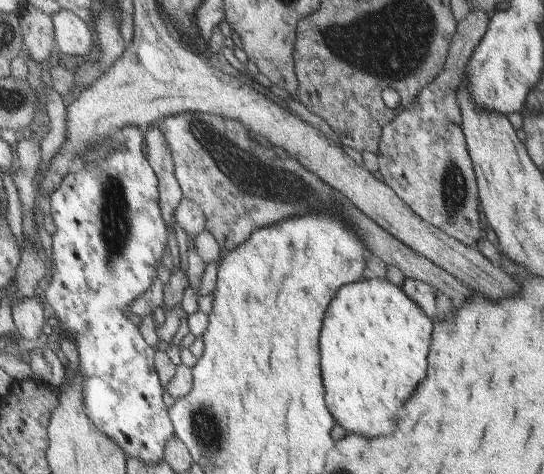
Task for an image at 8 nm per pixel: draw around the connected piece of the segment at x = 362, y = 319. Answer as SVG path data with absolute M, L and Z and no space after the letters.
M383 279L359 280L345 285L327 309L327 325L319 337L323 349L323 385L327 385L327 405L335 413L335 423L343 425L347 433L363 437L383 437L395 429L397 409L415 391L427 371L427 351L431 341L431 321L421 309L397 287Z

